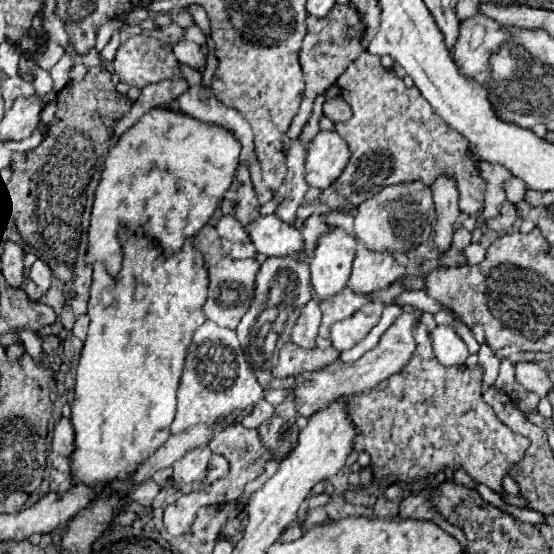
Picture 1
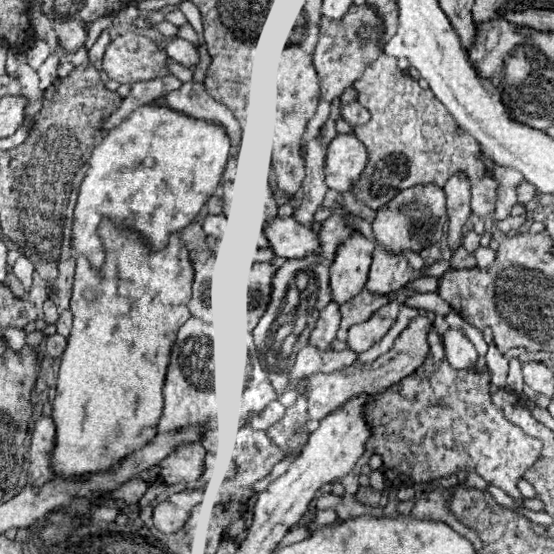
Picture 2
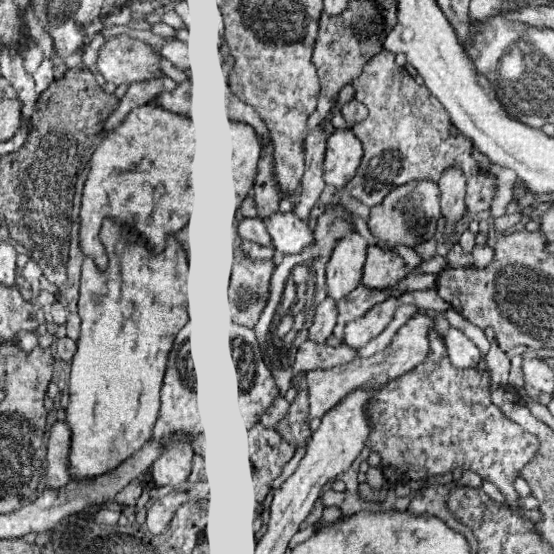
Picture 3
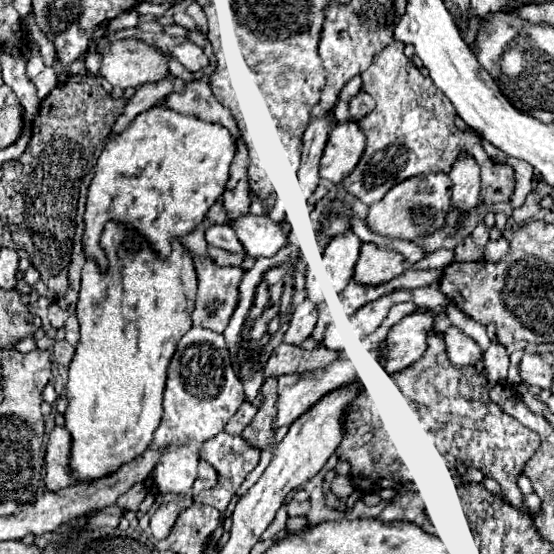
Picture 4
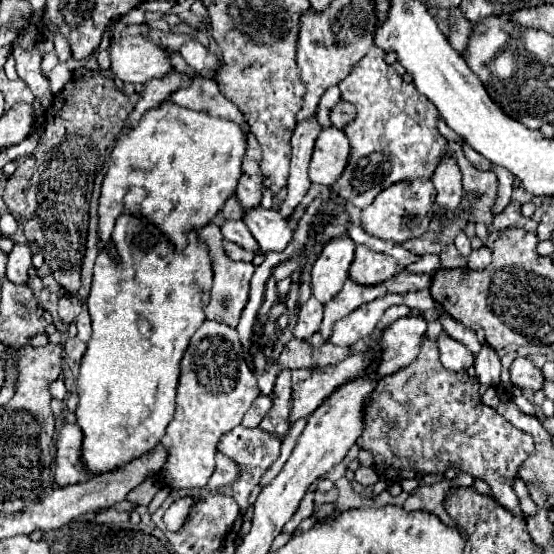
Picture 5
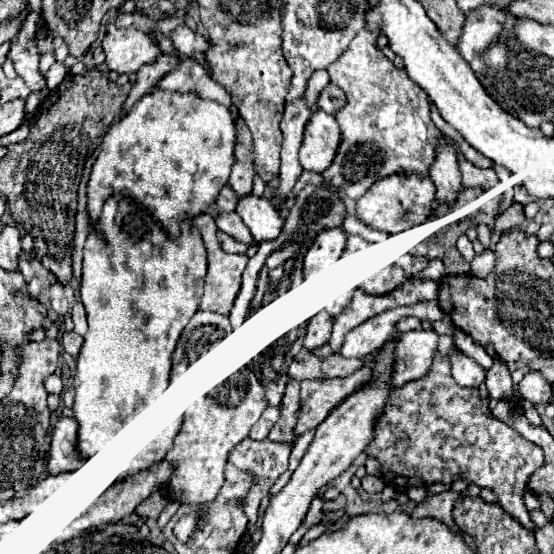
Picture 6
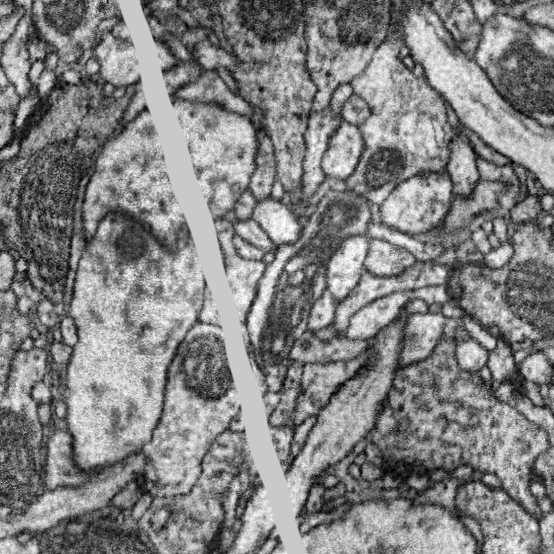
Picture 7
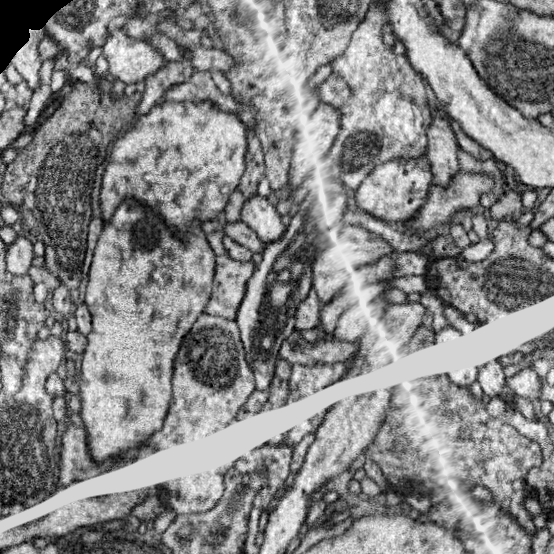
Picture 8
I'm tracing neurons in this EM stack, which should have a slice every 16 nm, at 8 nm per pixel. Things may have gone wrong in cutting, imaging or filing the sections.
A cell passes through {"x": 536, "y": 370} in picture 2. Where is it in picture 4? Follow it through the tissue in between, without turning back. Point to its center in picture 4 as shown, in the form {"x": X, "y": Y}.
{"x": 534, "y": 371}

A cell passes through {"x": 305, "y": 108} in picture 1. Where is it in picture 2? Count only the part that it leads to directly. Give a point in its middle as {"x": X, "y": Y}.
{"x": 346, "y": 48}

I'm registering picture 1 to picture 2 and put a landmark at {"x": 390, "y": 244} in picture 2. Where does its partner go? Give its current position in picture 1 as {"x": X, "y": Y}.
{"x": 374, "y": 241}

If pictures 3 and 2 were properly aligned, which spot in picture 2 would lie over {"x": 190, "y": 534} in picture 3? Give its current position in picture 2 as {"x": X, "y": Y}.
{"x": 214, "y": 535}

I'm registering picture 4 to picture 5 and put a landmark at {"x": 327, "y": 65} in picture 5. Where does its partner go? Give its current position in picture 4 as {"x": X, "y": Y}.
{"x": 351, "y": 55}

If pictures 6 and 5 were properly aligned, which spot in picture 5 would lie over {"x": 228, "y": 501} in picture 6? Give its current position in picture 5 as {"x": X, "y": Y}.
{"x": 219, "y": 489}

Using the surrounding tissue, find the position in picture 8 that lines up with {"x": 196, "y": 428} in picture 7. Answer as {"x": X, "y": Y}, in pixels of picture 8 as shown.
{"x": 205, "y": 416}

